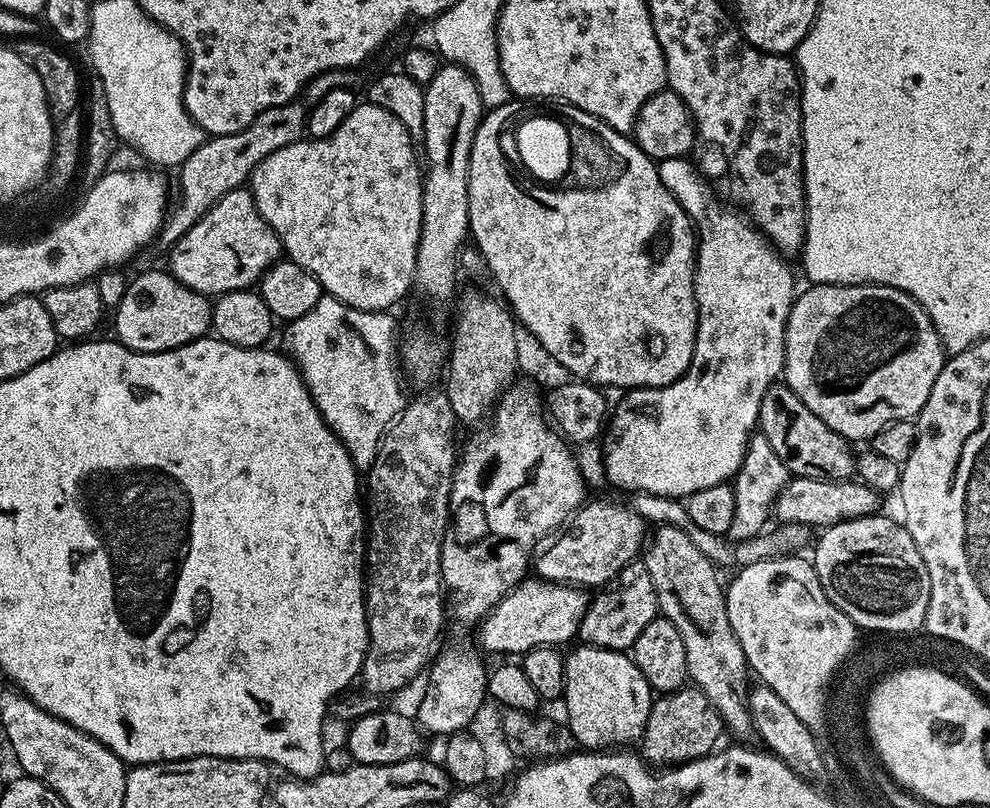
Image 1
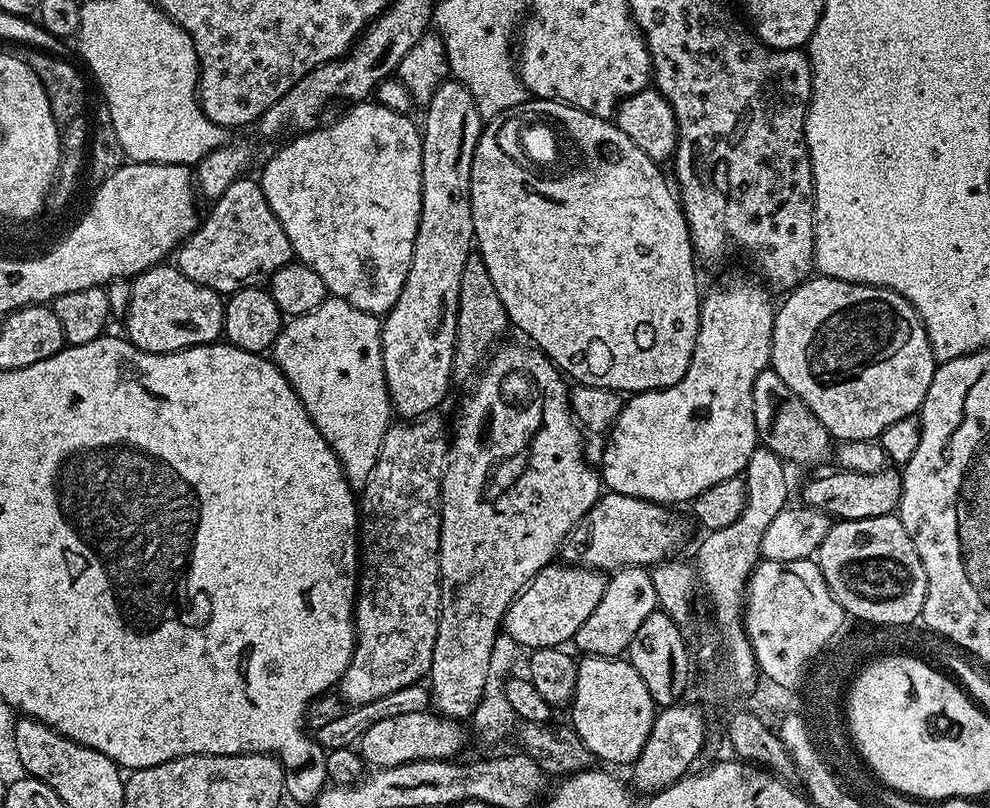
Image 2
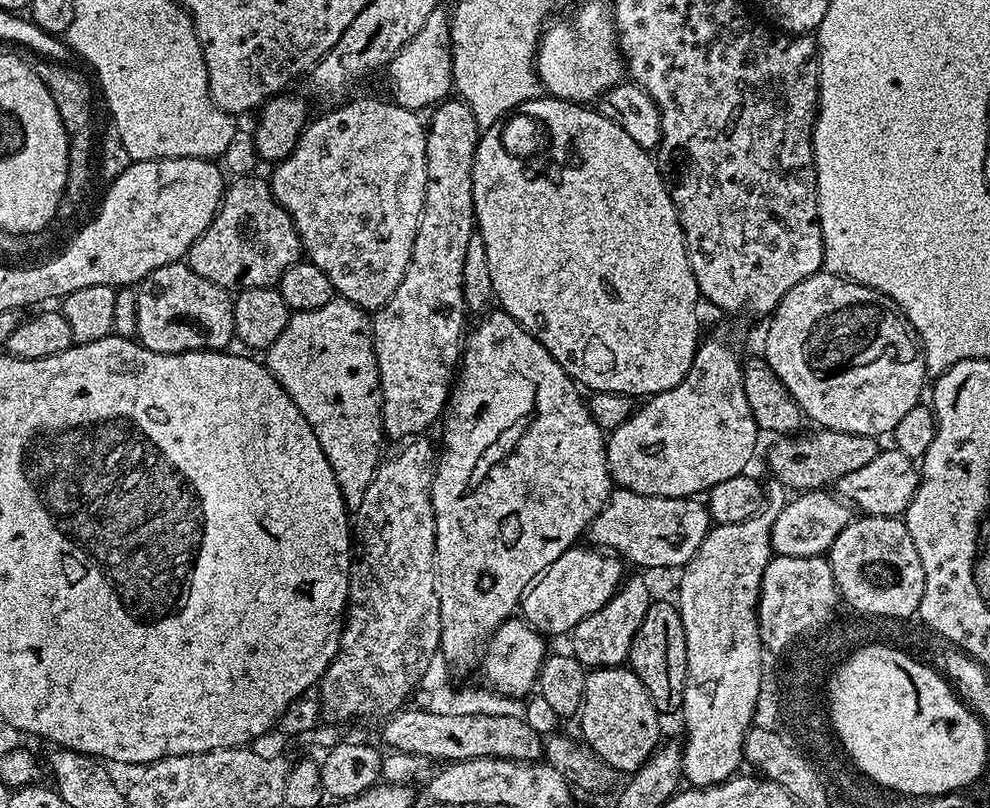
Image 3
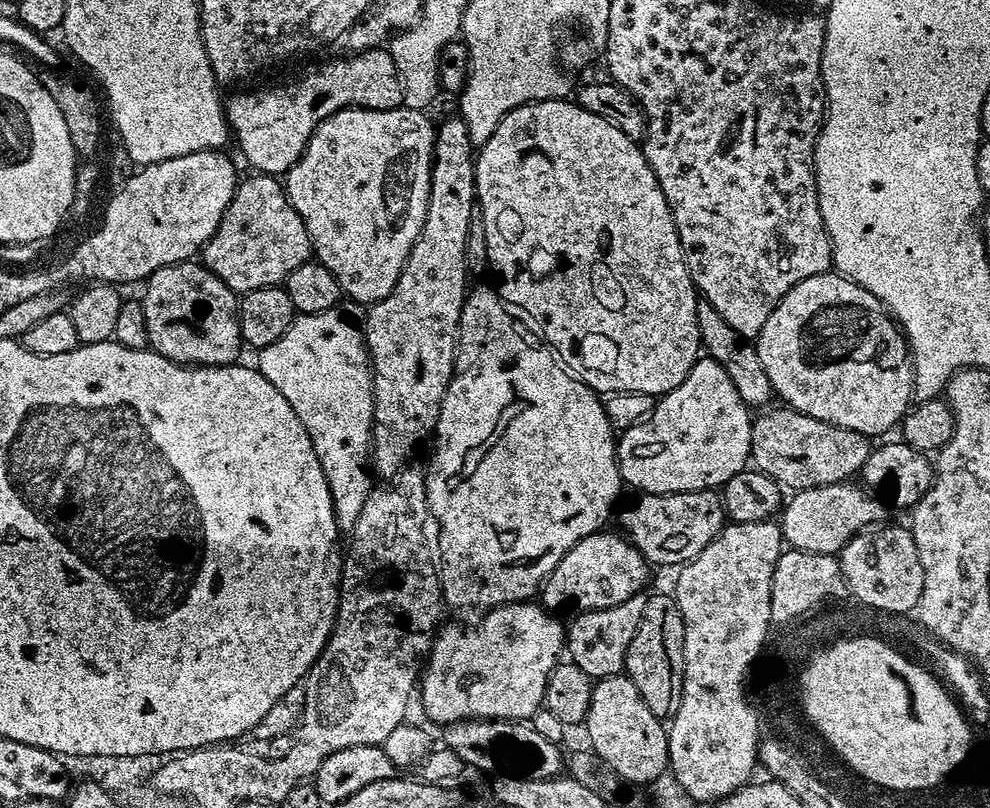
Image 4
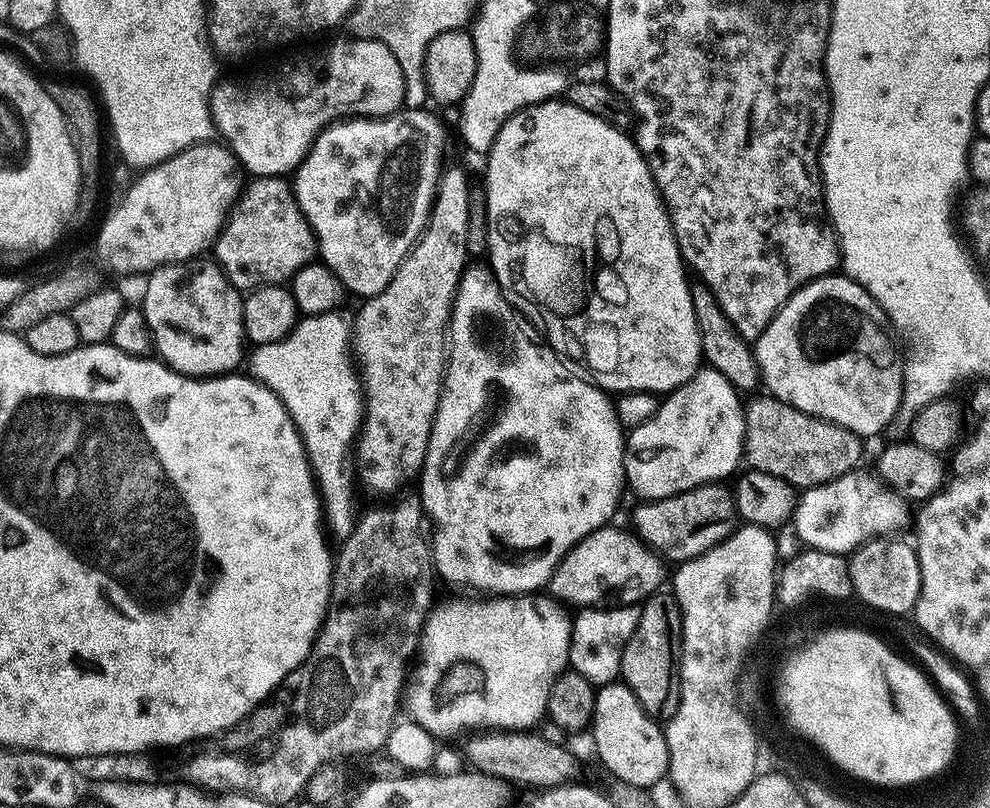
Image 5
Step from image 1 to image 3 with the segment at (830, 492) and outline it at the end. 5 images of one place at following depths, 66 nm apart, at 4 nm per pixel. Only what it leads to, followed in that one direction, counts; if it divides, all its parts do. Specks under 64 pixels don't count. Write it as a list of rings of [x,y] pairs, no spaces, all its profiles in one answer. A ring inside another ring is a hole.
[[[888,446],[885,452],[884,449],[877,451],[874,462],[870,462],[867,466],[861,466],[858,470],[853,470],[851,474],[842,474],[842,478],[836,480],[834,492],[839,499],[847,502],[853,509],[861,508],[859,511],[863,515],[900,518],[910,506],[920,482],[920,470],[917,461],[911,460],[906,454],[899,452],[895,446]]]

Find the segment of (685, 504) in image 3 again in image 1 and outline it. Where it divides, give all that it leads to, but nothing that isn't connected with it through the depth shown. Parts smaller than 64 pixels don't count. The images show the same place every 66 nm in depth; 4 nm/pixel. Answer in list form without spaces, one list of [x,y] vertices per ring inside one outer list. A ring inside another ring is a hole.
[[[591,500],[572,513],[566,527],[555,537],[557,540],[541,556],[539,553],[535,557],[534,572],[536,568],[535,575],[539,579],[549,580],[552,584],[575,584],[577,588],[596,590],[613,580],[625,566],[641,555],[646,544],[646,521],[627,503]]]

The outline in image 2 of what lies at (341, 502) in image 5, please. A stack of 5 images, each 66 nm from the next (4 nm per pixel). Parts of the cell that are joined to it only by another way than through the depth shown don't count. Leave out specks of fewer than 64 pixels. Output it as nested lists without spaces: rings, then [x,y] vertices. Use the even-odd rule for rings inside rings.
[[[329,295],[322,306],[318,306],[318,310],[291,317],[281,327],[276,343],[270,349],[271,359],[276,361],[298,394],[306,414],[310,414],[314,426],[318,426],[318,434],[322,434],[322,438],[326,438],[334,450],[344,468],[348,485],[353,490],[362,490],[366,486],[370,470],[374,470],[374,462],[378,462],[382,438],[394,420],[392,400],[386,386],[386,370],[382,362],[381,323],[381,317],[358,310],[358,306],[350,306],[350,302]]]

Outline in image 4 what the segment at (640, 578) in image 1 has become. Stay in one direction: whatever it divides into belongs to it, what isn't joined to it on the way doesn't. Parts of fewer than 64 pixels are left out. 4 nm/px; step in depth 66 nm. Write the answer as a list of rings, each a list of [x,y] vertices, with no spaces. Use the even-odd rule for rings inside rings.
[[[641,594],[626,598],[626,602],[618,602],[618,606],[609,608],[589,608],[581,611],[584,618],[581,620],[578,614],[571,617],[571,624],[566,628],[566,656],[571,663],[577,664],[578,670],[588,668],[587,676],[592,672],[596,675],[593,681],[605,680],[607,672],[609,676],[619,676],[624,672],[626,662],[626,650],[630,650],[630,641],[634,639],[632,628],[638,630],[638,622],[642,622],[642,610],[646,610],[648,596]]]

